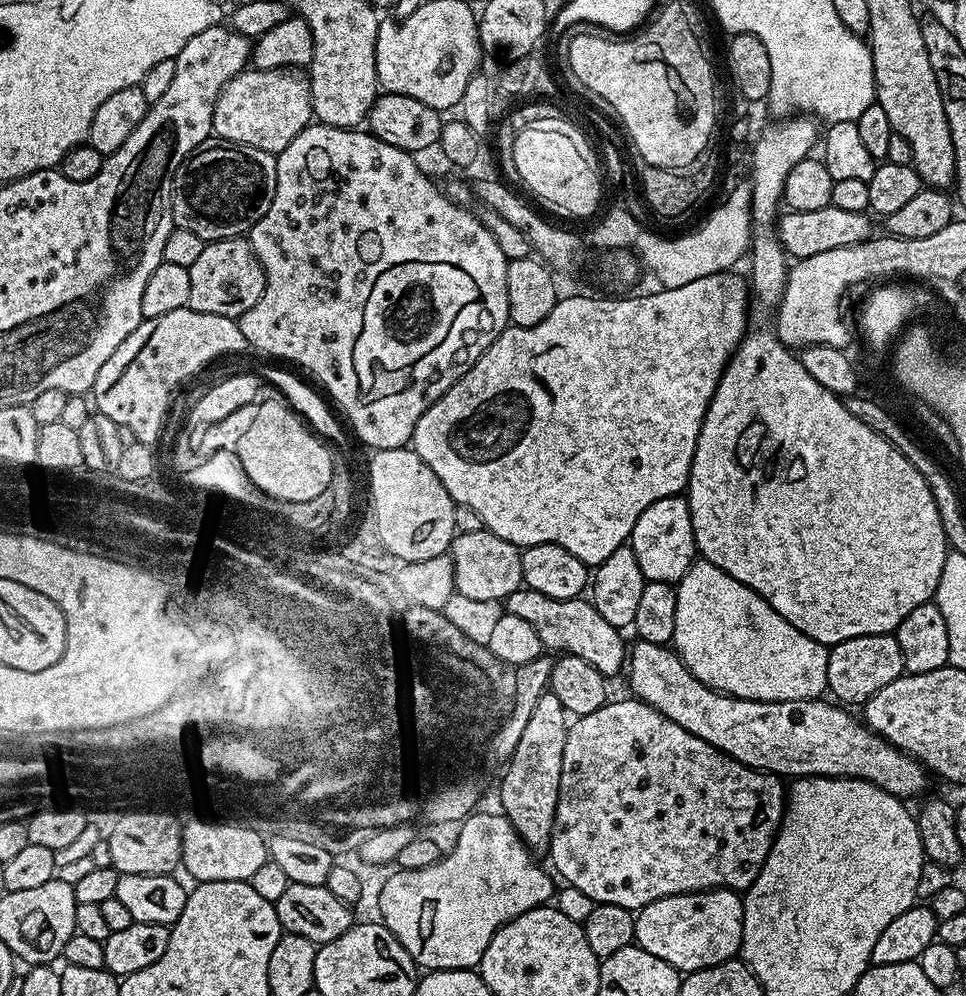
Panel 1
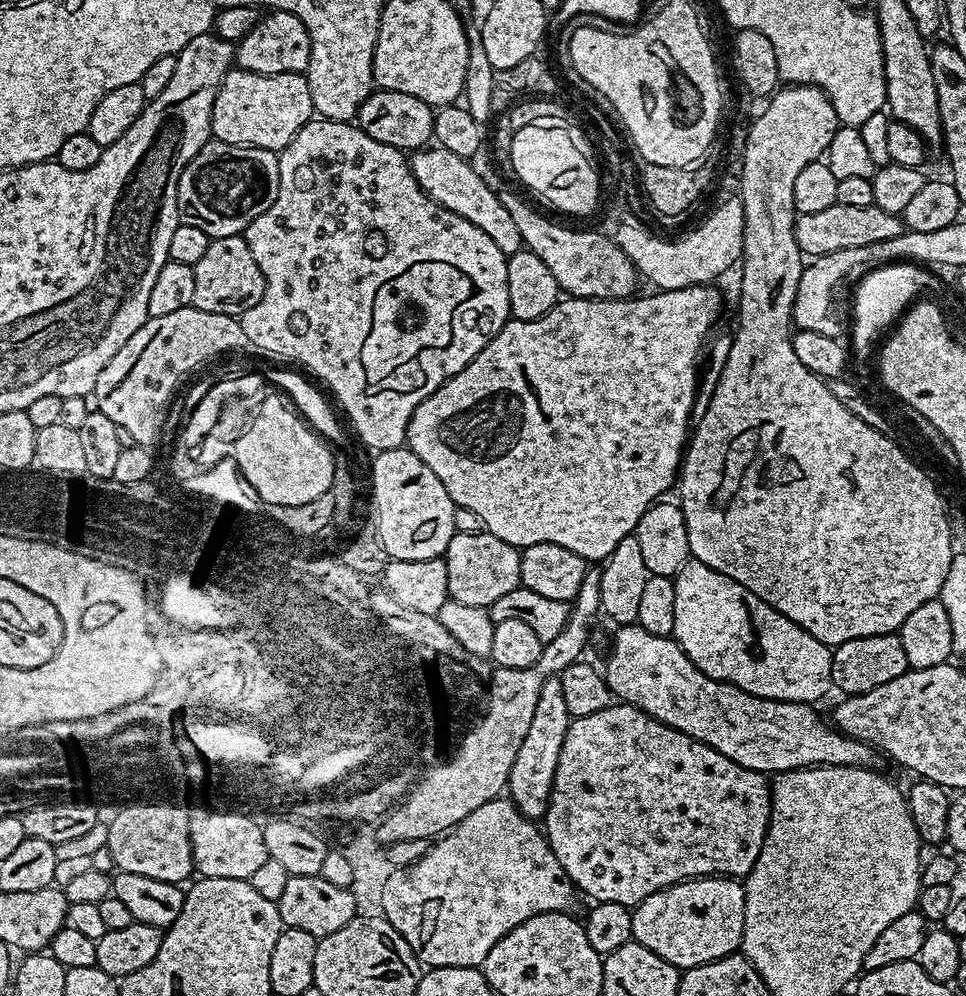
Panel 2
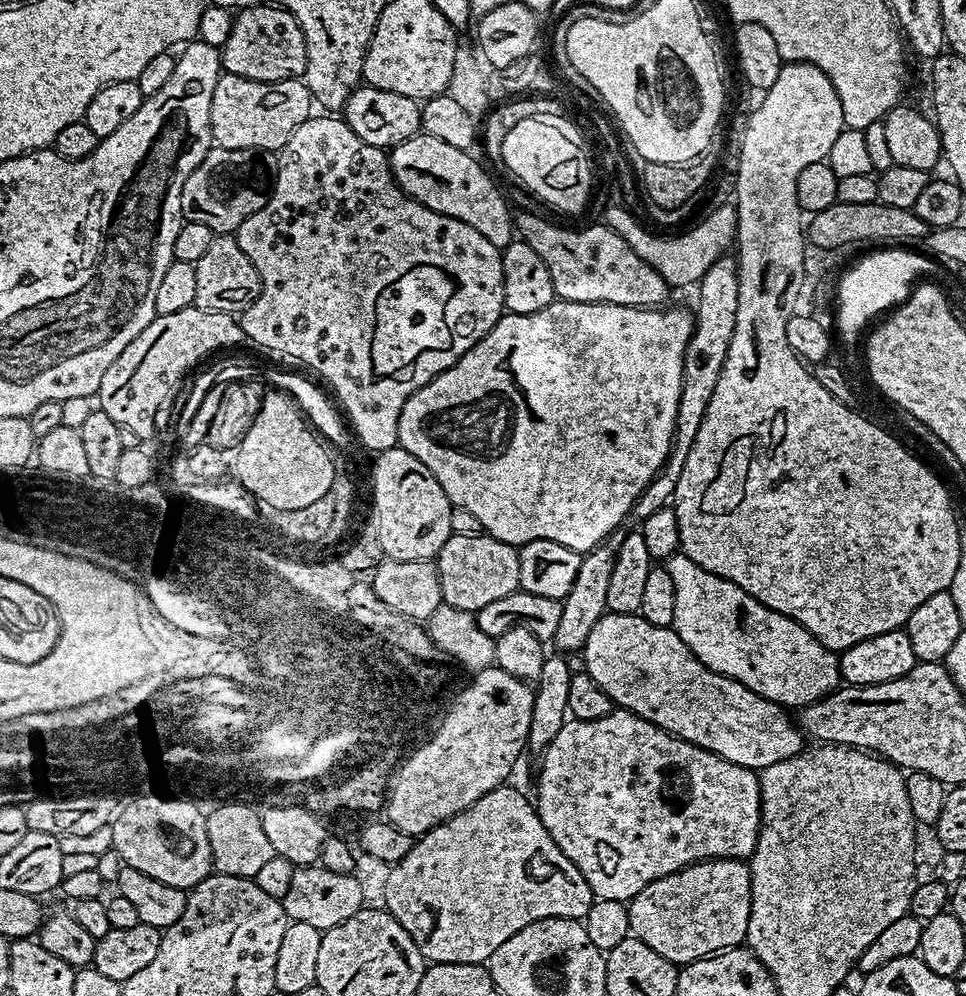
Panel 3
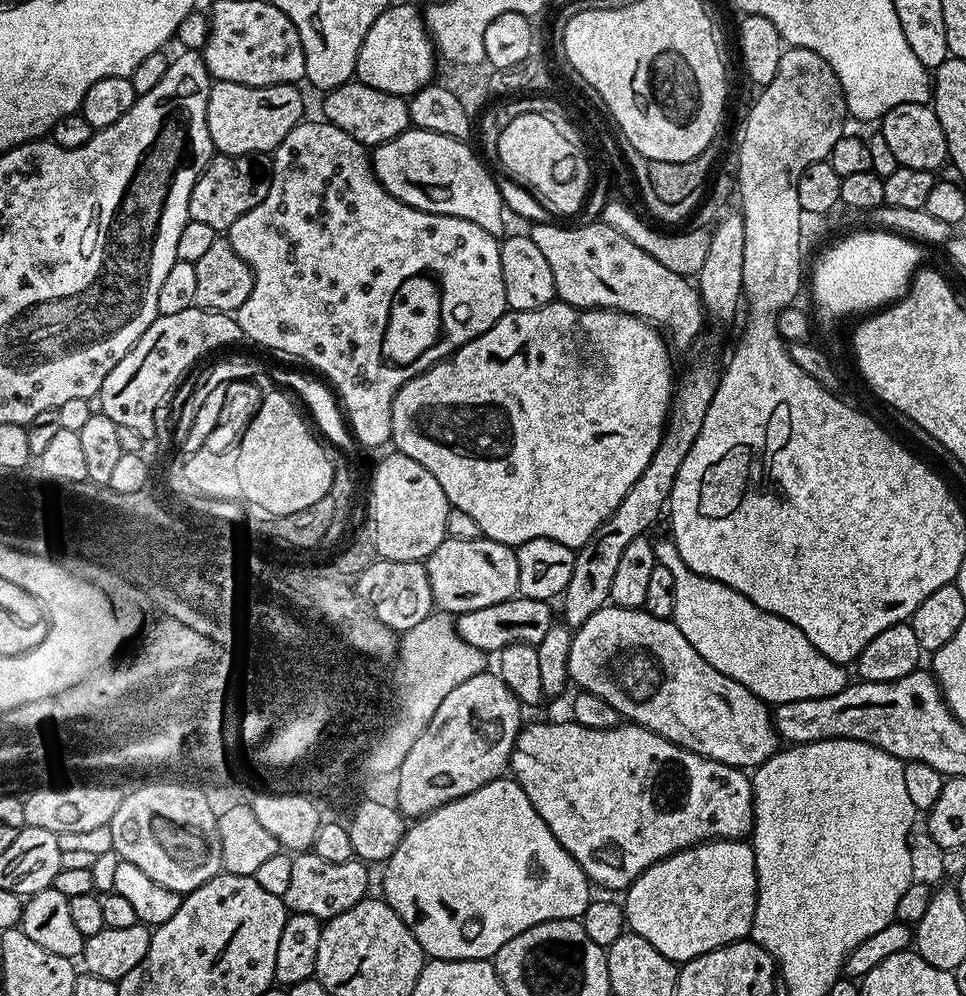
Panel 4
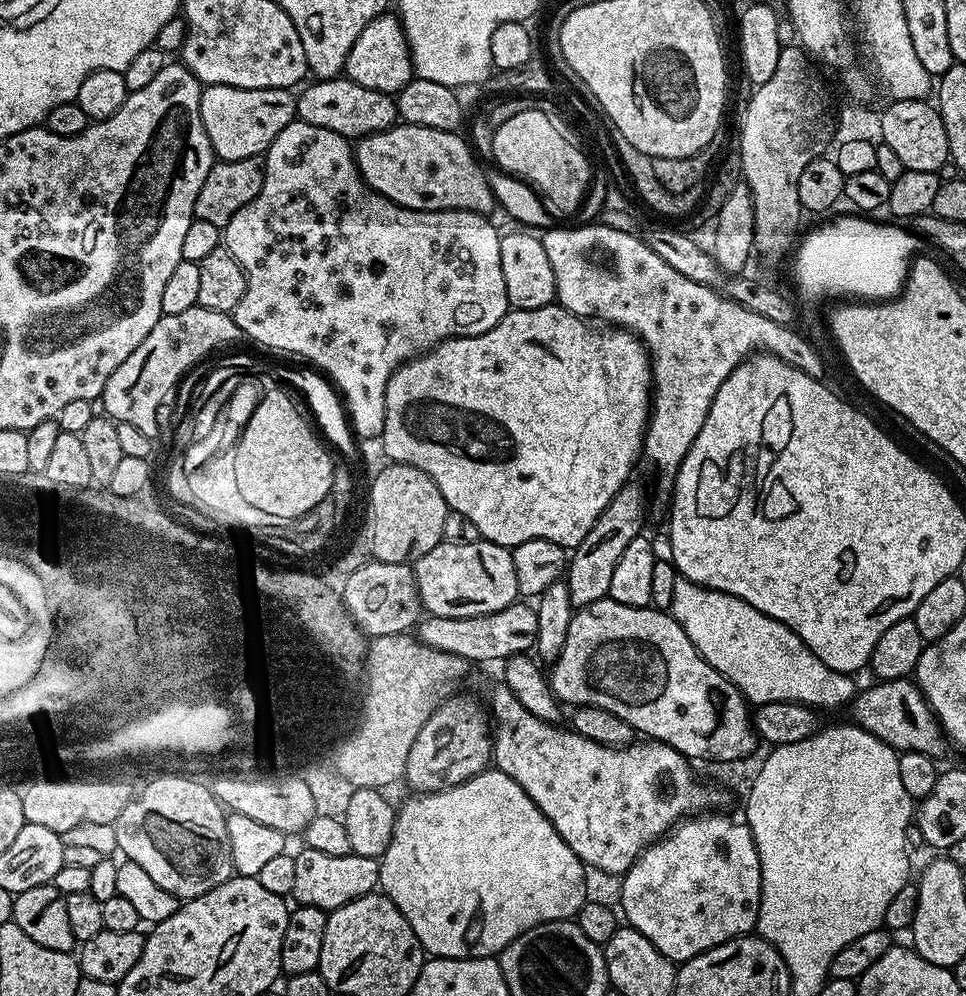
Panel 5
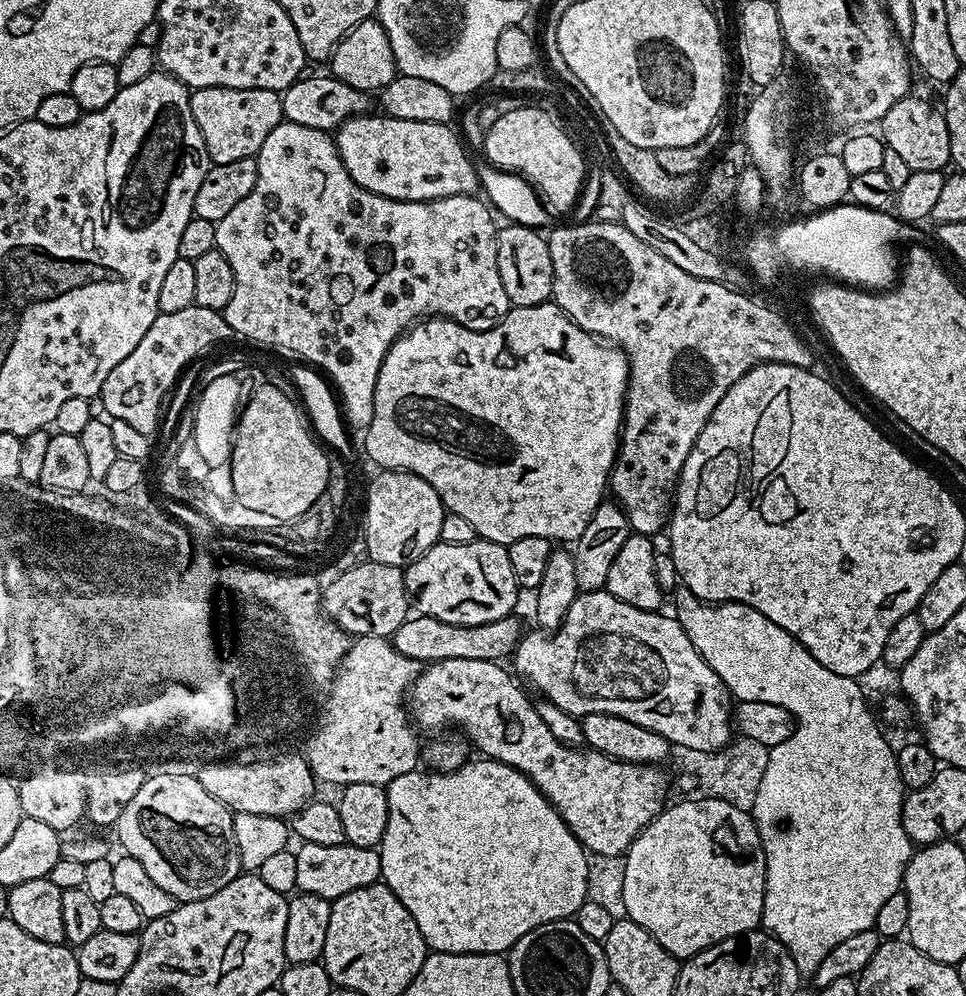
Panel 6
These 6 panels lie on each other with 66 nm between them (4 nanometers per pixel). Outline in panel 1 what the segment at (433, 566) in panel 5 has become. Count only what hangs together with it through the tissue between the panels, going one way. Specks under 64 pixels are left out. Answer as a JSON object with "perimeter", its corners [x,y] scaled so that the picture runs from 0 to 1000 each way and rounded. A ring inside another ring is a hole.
{"perimeter":[[[495,532],[491,536],[477,534],[469,538],[466,557],[470,564],[472,593],[482,596],[482,600],[525,602],[529,594],[535,594],[542,586],[538,556],[539,551],[535,547],[504,532]]]}

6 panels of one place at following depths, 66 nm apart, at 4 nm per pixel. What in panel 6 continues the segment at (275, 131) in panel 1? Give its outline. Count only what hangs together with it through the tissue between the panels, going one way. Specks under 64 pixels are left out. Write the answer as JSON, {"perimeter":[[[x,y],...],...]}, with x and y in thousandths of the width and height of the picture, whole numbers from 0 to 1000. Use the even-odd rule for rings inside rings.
{"perimeter":[[[204,88],[197,95],[197,110],[201,114],[201,122],[205,122],[205,131],[209,131],[209,143],[213,143],[215,157],[220,165],[246,163],[246,159],[264,157],[271,143],[275,143],[280,131],[294,120],[294,111],[290,101],[291,93],[284,90],[267,90],[266,88]]]}

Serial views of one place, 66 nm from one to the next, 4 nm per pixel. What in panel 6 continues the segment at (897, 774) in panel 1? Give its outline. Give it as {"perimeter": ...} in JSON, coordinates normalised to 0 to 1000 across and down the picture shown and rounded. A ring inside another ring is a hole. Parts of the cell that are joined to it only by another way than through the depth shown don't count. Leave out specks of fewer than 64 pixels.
{"perimeter":[[[628,592],[601,594],[594,600],[594,608],[590,608],[590,612],[584,621],[584,628],[576,635],[564,637],[562,634],[554,633],[555,635],[548,634],[539,639],[538,647],[532,656],[532,664],[534,663],[533,678],[539,684],[548,683],[560,695],[558,698],[562,702],[567,703],[573,709],[578,709],[578,713],[586,713],[586,717],[591,719],[602,721],[607,717],[615,717],[616,715],[619,717],[636,717],[640,721],[648,721],[660,729],[665,729],[669,733],[685,737],[685,741],[689,741],[693,747],[700,751],[712,750],[714,753],[741,755],[753,750],[760,739],[760,700],[747,685],[747,681],[743,681],[743,677],[739,677],[739,673],[735,673],[735,669],[729,664],[727,657],[723,657],[723,653],[718,653],[714,641],[710,641],[710,633],[706,633],[706,629],[700,623],[699,617],[687,617],[686,613],[660,612],[660,608],[652,608],[648,604],[636,600],[636,596],[631,596]]]}

